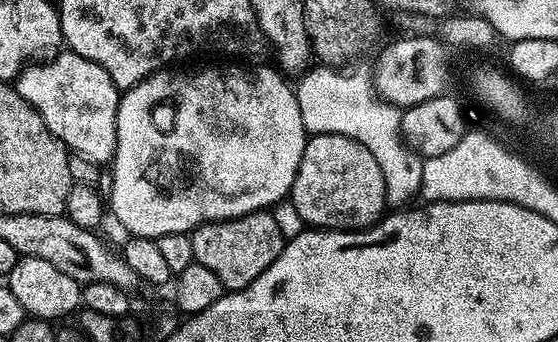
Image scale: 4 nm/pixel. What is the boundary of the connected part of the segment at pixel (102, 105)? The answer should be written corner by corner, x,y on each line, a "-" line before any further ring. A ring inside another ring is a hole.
58,51
49,59
39,61
42,61
39,65
27,64
18,74
16,88
20,96
38,112
48,131
52,131
52,135
56,135
56,139
60,139
71,154
78,154
99,167
105,166
105,161
106,164
113,162
120,90
112,83
108,71
104,71
100,63
92,63
92,59
84,59
84,55
76,55
69,51

